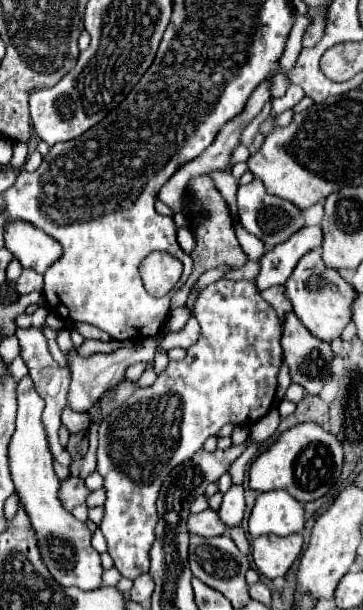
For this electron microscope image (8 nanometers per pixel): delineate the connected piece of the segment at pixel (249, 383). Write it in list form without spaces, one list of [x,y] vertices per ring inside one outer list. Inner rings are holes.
[[[223,278],[213,282],[199,296],[199,302],[193,308],[193,316],[201,324],[201,336],[199,342],[187,350],[187,356],[183,360],[169,360],[167,368],[157,376],[153,386],[137,386],[135,394],[131,394],[131,398],[123,406],[119,406],[119,410],[113,410],[99,422],[97,472],[103,476],[107,490],[105,516],[99,528],[107,540],[109,556],[113,558],[115,568],[129,580],[135,580],[137,576],[149,572],[149,550],[155,542],[157,524],[155,500],[167,474],[175,466],[187,462],[193,452],[199,452],[203,442],[209,436],[217,436],[217,432],[227,422],[251,426],[253,422],[263,418],[269,412],[277,390],[277,372],[283,358],[279,344],[281,324],[275,310],[259,296],[253,282],[231,282]],[[173,394],[179,396],[181,404],[173,404]]]

